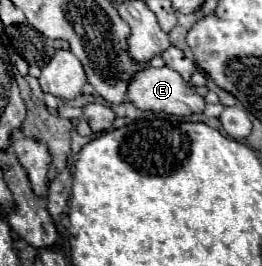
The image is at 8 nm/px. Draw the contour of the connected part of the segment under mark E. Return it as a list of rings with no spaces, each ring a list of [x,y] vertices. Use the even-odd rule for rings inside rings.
[[[151,65],[143,67],[133,77],[133,83],[129,83],[129,99],[139,109],[165,111],[169,115],[181,115],[181,117],[201,113],[205,109],[205,99],[195,91],[195,87],[191,83],[185,83],[183,77],[177,71],[169,69],[169,67],[161,67],[161,69],[155,69]]]

